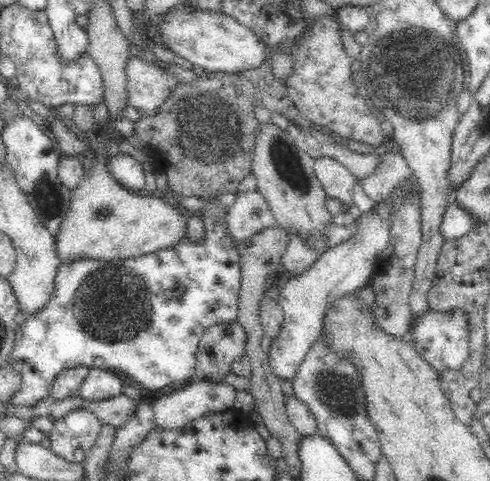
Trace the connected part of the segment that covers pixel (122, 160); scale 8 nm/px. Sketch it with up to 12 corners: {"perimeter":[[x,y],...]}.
{"perimeter":[[129,153],[109,157],[121,187],[144,188],[142,163]]}

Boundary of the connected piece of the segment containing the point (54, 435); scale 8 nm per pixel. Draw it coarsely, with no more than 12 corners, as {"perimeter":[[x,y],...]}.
{"perimeter":[[84,409],[56,419],[51,450],[80,464],[101,431],[100,419]]}

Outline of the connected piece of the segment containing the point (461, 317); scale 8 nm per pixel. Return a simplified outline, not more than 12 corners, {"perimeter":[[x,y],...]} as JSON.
{"perimeter":[[428,310],[412,318],[410,340],[435,370],[468,359],[468,317]]}

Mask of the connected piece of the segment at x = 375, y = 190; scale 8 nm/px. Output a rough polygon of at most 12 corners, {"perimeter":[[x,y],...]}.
{"perimeter":[[400,146],[361,179],[363,192],[380,203],[413,172]]}

